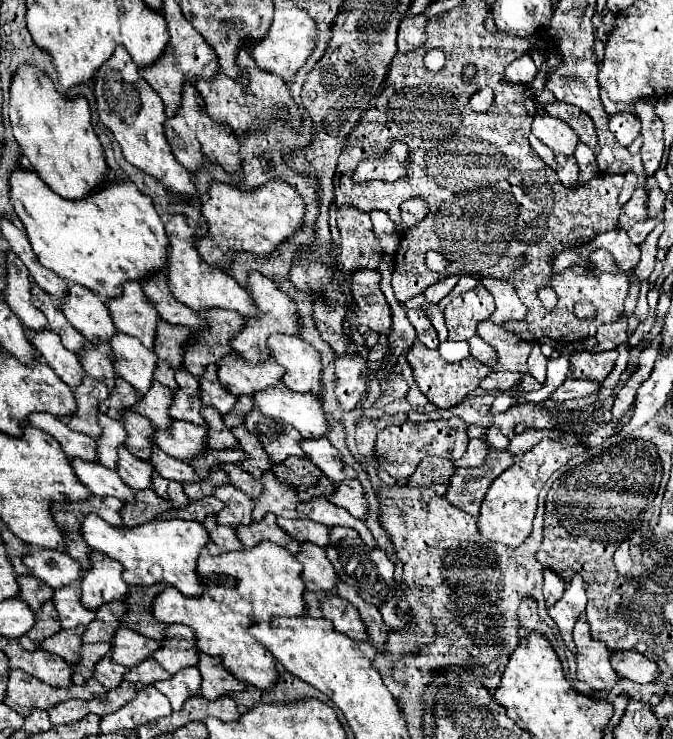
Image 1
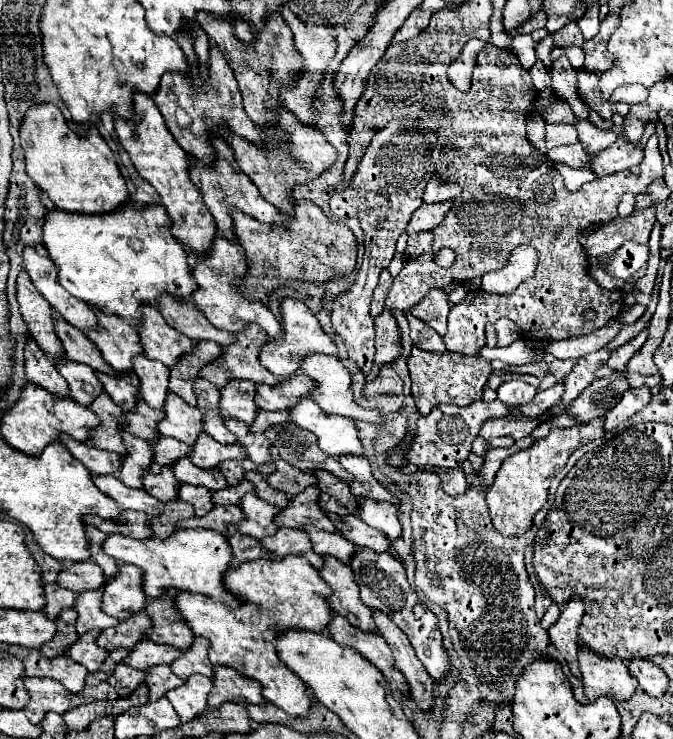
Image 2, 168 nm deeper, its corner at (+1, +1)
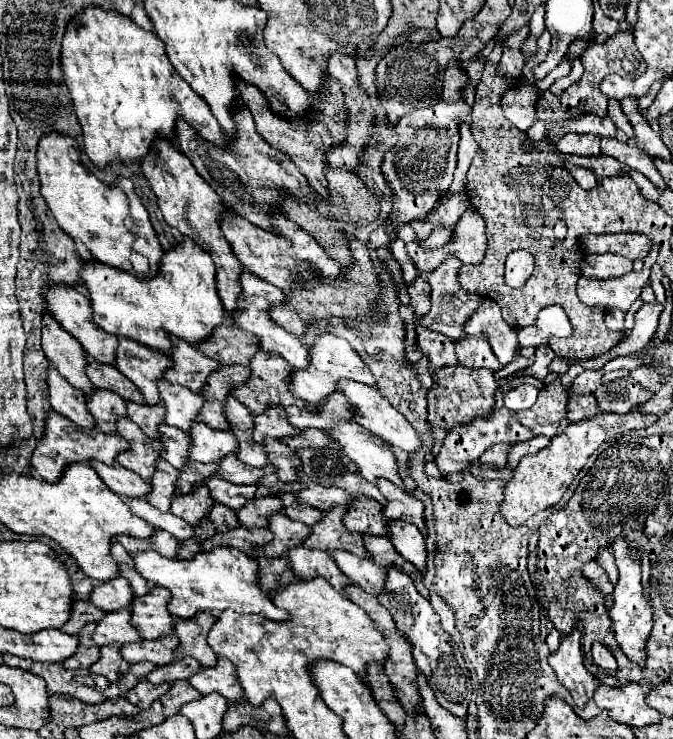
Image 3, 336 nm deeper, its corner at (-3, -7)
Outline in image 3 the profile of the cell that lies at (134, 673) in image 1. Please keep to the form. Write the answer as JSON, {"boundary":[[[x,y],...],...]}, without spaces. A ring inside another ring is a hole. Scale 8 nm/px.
{"boundary":[[[176,680],[176,682],[170,686],[170,690],[168,690],[164,696],[160,696],[160,702],[162,702],[162,706],[164,706],[164,716],[176,714],[182,704],[192,702],[192,700],[198,700],[198,698],[202,698],[202,694],[196,692],[188,682]]]}

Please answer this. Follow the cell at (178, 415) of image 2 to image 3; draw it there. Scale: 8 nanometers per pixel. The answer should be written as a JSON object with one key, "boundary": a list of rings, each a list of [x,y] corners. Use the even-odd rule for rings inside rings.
{"boundary":[[[192,422],[190,440],[188,458],[196,462],[218,462],[226,454],[236,452],[236,438],[232,432],[208,428],[204,422]]]}

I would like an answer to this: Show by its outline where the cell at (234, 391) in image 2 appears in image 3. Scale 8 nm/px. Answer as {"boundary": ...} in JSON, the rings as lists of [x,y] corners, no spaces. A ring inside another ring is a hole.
{"boundary":[[[272,404],[270,408],[266,408],[266,412],[262,414],[252,414],[254,420],[254,432],[252,432],[252,440],[254,442],[262,442],[264,438],[284,438],[284,436],[292,436],[298,430],[288,424],[288,420],[284,420],[284,410],[282,410],[282,418],[280,418],[280,406]]]}

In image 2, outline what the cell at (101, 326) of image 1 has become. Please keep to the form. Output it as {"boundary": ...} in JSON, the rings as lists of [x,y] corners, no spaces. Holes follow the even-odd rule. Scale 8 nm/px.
{"boundary":[[[96,312],[96,316],[98,316],[98,330],[88,330],[84,334],[98,346],[104,360],[112,368],[116,368],[116,372],[130,374],[132,372],[132,358],[138,356],[138,354],[144,354],[144,348],[140,344],[140,334],[138,334],[136,326],[128,320],[120,320],[120,316],[104,316],[100,312]]]}

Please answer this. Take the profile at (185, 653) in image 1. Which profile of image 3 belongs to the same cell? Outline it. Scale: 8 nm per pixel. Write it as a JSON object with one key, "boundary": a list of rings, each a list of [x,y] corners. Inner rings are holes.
{"boundary":[[[218,656],[216,666],[210,666],[210,668],[202,666],[194,676],[188,678],[188,682],[200,694],[218,692],[230,702],[240,702],[242,700],[242,690],[240,690],[240,684],[236,684],[232,664],[222,656]]]}

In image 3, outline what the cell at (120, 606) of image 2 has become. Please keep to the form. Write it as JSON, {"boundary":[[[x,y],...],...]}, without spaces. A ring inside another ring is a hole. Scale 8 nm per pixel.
{"boundary":[[[152,586],[146,596],[134,598],[130,604],[130,624],[142,638],[172,634],[172,616],[166,608],[170,592],[162,586]]]}

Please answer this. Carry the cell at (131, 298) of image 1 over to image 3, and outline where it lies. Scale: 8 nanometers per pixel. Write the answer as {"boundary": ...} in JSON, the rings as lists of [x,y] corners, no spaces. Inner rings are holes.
{"boundary":[[[168,336],[172,342],[172,350],[170,350],[170,360],[172,360],[172,368],[168,368],[164,372],[164,378],[172,384],[182,384],[194,392],[200,392],[206,376],[220,368],[220,364],[208,356],[204,356],[202,352],[198,352],[192,344],[186,344],[182,338],[178,336]]]}

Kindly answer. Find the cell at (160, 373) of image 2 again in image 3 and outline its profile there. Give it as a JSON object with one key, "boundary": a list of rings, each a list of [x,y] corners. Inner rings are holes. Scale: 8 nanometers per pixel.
{"boundary":[[[158,380],[156,384],[160,390],[160,398],[166,406],[164,422],[176,428],[184,428],[184,432],[188,432],[192,420],[196,420],[196,412],[200,412],[200,394],[180,384],[170,384],[168,380]]]}

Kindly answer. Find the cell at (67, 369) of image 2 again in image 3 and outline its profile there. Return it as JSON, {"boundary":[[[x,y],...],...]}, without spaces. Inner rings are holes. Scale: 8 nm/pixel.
{"boundary":[[[96,386],[92,388],[90,394],[86,394],[86,408],[96,420],[96,428],[108,434],[116,434],[116,418],[126,416],[124,400],[120,400],[116,392]]]}

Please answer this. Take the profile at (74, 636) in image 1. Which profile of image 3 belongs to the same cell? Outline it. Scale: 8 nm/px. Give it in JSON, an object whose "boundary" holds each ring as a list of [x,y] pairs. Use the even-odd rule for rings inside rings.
{"boundary":[[[102,646],[100,648],[100,658],[90,666],[90,670],[94,674],[106,676],[110,682],[116,682],[118,676],[128,670],[128,666],[130,664],[124,662],[124,658],[120,656],[120,648],[116,648],[116,646]]]}

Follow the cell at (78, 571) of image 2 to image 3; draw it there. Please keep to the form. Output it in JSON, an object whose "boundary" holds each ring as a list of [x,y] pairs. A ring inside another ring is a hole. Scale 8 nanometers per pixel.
{"boundary":[[[122,576],[112,578],[108,582],[102,582],[102,584],[94,586],[90,592],[90,604],[98,606],[106,612],[126,608],[132,602],[132,598],[134,598],[134,594]]]}

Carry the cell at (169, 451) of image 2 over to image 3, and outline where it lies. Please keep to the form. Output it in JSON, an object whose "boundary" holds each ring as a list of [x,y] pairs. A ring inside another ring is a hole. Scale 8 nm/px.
{"boundary":[[[188,460],[184,464],[184,468],[180,470],[180,476],[176,480],[176,490],[178,492],[190,492],[194,484],[200,484],[208,476],[214,476],[216,468],[218,468],[218,464],[200,464],[200,462]]]}

